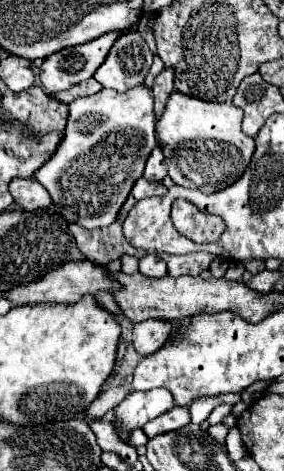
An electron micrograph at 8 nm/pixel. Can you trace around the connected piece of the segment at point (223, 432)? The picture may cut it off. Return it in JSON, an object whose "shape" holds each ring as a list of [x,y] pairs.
{"shape":[[[219,423],[219,425],[209,427],[209,429],[207,429],[207,433],[209,433],[209,437],[213,437],[213,439],[215,439],[215,443],[223,445],[223,443],[225,443],[225,437],[227,437],[227,433],[229,433],[229,429],[227,429],[223,423]]]}

